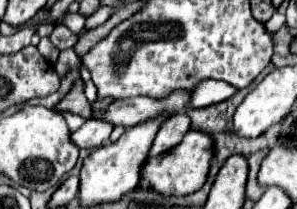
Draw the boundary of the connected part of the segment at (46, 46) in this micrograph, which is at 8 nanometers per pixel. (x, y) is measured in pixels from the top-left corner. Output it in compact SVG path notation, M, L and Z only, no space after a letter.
M42 37L37 46L40 54L49 62L56 63L60 51L51 43L49 37Z

